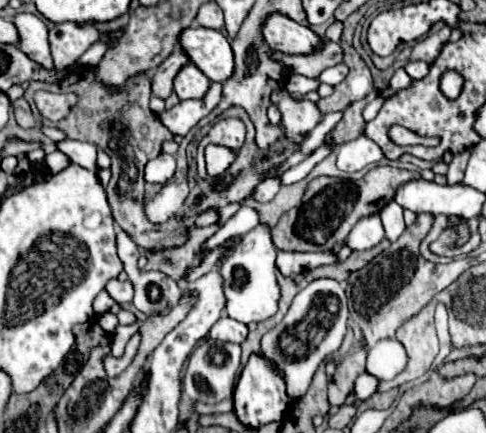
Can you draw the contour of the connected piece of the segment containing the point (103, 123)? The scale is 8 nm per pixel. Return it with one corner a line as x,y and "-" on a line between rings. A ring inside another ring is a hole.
138,75
128,79
120,91
108,89
106,85
94,81
94,77
92,77
92,83
62,83
62,85
54,83
54,85
48,85
48,89
74,91
80,97
72,113
62,121
52,123
52,127
62,129
68,139
94,143
110,155
112,177
110,177
110,183
106,185
106,195
108,195
108,203
110,203
116,225
128,231
140,249
158,249
160,245
176,247
184,243
184,221
180,217
174,217
174,223
170,225
154,225
146,219
144,207
142,207
144,165
152,157
160,155
162,141
172,139
170,131
148,109
148,99
150,99
148,75

